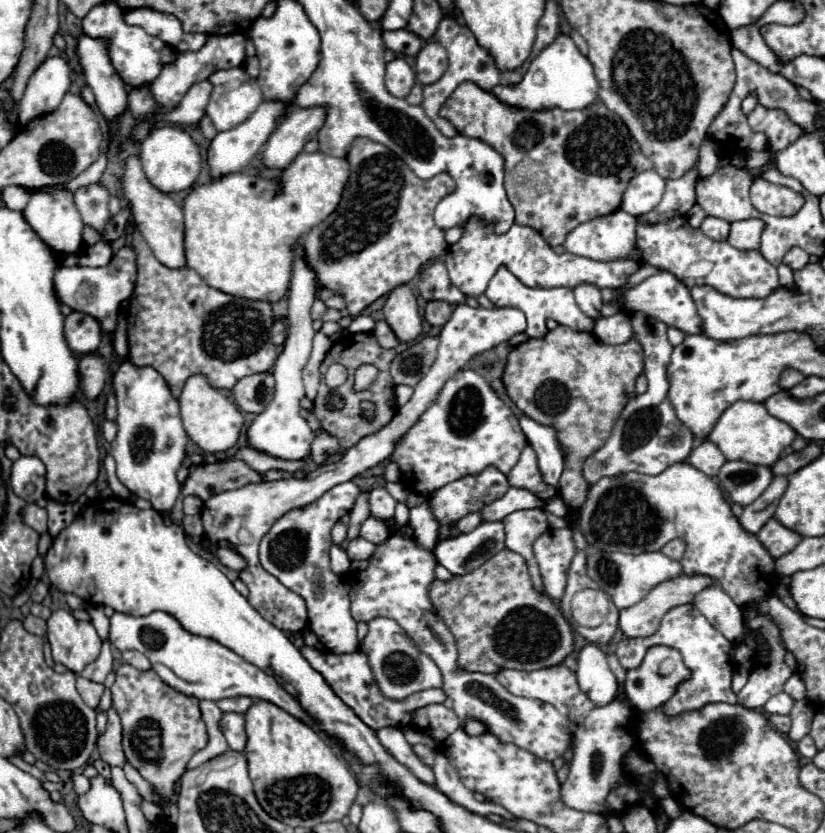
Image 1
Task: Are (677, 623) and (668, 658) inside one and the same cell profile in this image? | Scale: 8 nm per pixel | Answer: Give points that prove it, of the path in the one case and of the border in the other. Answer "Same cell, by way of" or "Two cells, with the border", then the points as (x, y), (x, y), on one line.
Two cells, with the border (642, 665), (648, 650), (652, 646), (671, 646), (680, 651), (685, 667), (689, 670), (689, 677)

